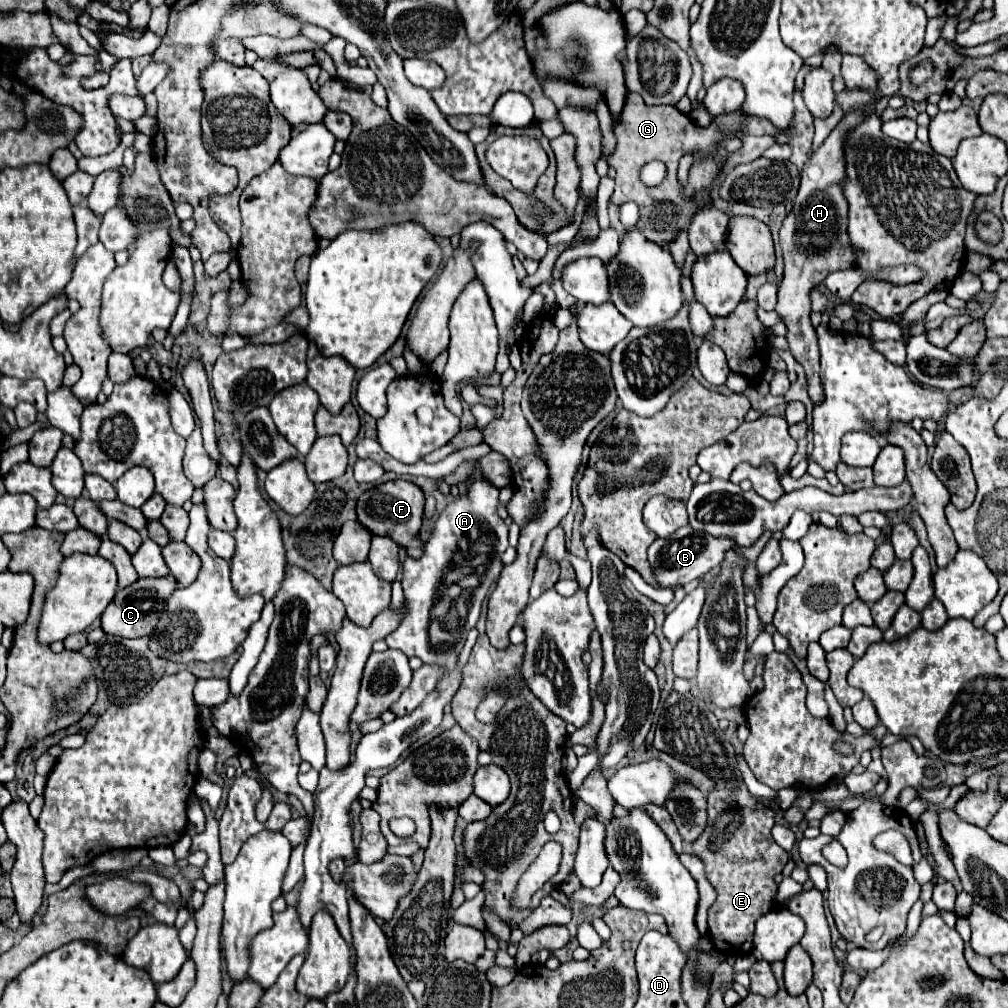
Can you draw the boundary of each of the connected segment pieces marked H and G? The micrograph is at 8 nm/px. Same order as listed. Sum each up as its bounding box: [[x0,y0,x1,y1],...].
[[775,112,859,406],[607,92,775,246]]

